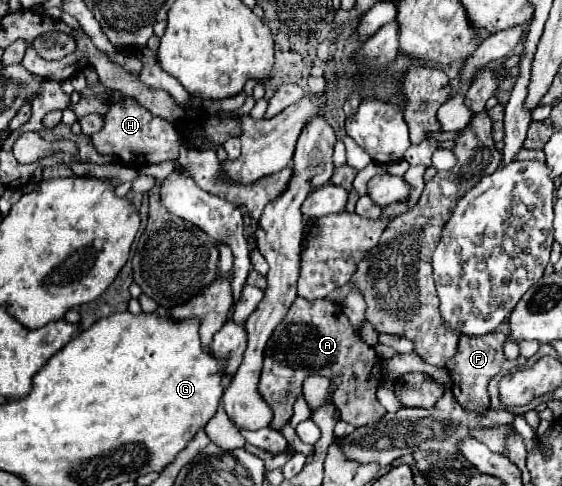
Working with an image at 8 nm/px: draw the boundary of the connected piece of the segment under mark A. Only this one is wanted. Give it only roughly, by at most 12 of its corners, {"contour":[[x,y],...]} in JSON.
{"contour":[[296,297],[258,383],[282,431],[312,373],[355,427],[386,415],[380,357],[342,307]]}

